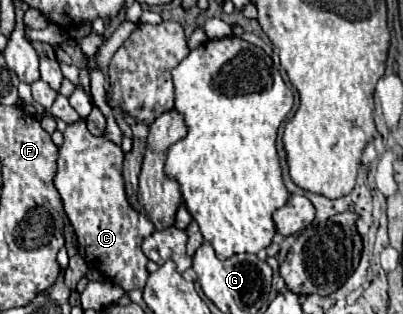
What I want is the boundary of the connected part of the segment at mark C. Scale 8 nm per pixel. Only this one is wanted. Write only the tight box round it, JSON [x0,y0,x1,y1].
[54,119,154,291]

